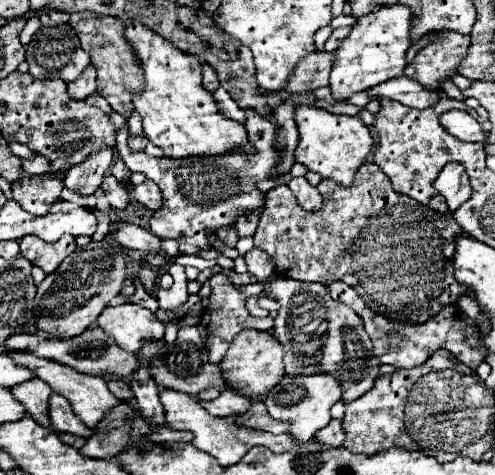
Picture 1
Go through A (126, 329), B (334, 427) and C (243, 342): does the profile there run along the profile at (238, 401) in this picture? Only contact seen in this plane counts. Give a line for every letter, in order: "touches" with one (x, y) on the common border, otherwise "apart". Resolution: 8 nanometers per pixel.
A: apart
B: apart
C: touches (240, 393)

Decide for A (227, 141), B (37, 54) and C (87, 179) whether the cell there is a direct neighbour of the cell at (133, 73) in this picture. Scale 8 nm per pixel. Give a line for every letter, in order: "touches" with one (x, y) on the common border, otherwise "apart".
A: touches (137, 63)
B: touches (80, 42)
C: apart

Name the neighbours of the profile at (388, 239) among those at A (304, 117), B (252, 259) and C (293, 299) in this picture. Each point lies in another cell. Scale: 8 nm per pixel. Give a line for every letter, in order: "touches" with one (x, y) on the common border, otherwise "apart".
A: touches (356, 173)
B: touches (269, 255)
C: touches (299, 280)

